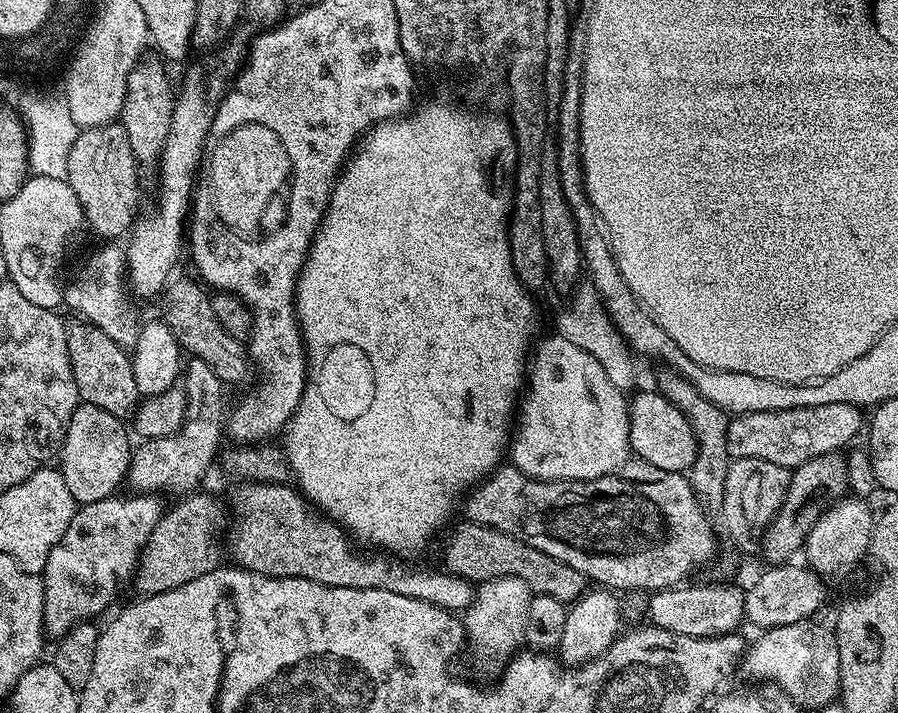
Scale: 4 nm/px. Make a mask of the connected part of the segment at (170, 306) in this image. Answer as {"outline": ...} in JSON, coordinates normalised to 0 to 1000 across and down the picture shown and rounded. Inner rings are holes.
{"outline":[[[193,391],[180,411],[180,447],[187,453],[189,463],[194,463],[194,474],[198,474],[202,489],[206,495],[212,494],[209,496],[213,501],[229,508],[229,513],[234,513],[234,519],[243,525],[251,541],[276,537],[280,540],[283,533],[281,502],[268,478],[262,477],[256,468],[252,468],[252,463],[247,463],[247,457],[243,457],[243,446],[238,446],[236,433],[236,415],[217,391],[195,393]]]}

